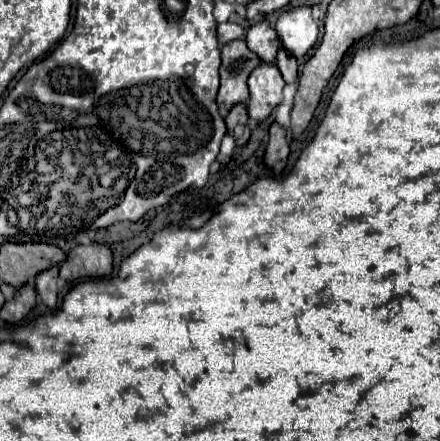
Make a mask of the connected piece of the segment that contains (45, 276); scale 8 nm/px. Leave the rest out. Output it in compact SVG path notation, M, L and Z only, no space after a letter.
M50 267L50 269L46 269L46 271L42 271L42 273L36 275L38 295L42 297L42 301L44 301L50 309L56 309L56 301L58 301L56 281L58 281L58 267Z

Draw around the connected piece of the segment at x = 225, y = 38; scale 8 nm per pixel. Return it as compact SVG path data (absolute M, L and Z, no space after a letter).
M218 23L218 41L220 41L220 45L224 45L232 39L238 39L242 35L244 35L244 31L242 31L240 25L236 25L236 23Z

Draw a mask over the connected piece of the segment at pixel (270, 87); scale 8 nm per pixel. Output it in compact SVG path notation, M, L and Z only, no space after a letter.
M260 63L248 77L248 89L250 89L248 115L254 121L264 121L282 101L284 79L276 65Z

